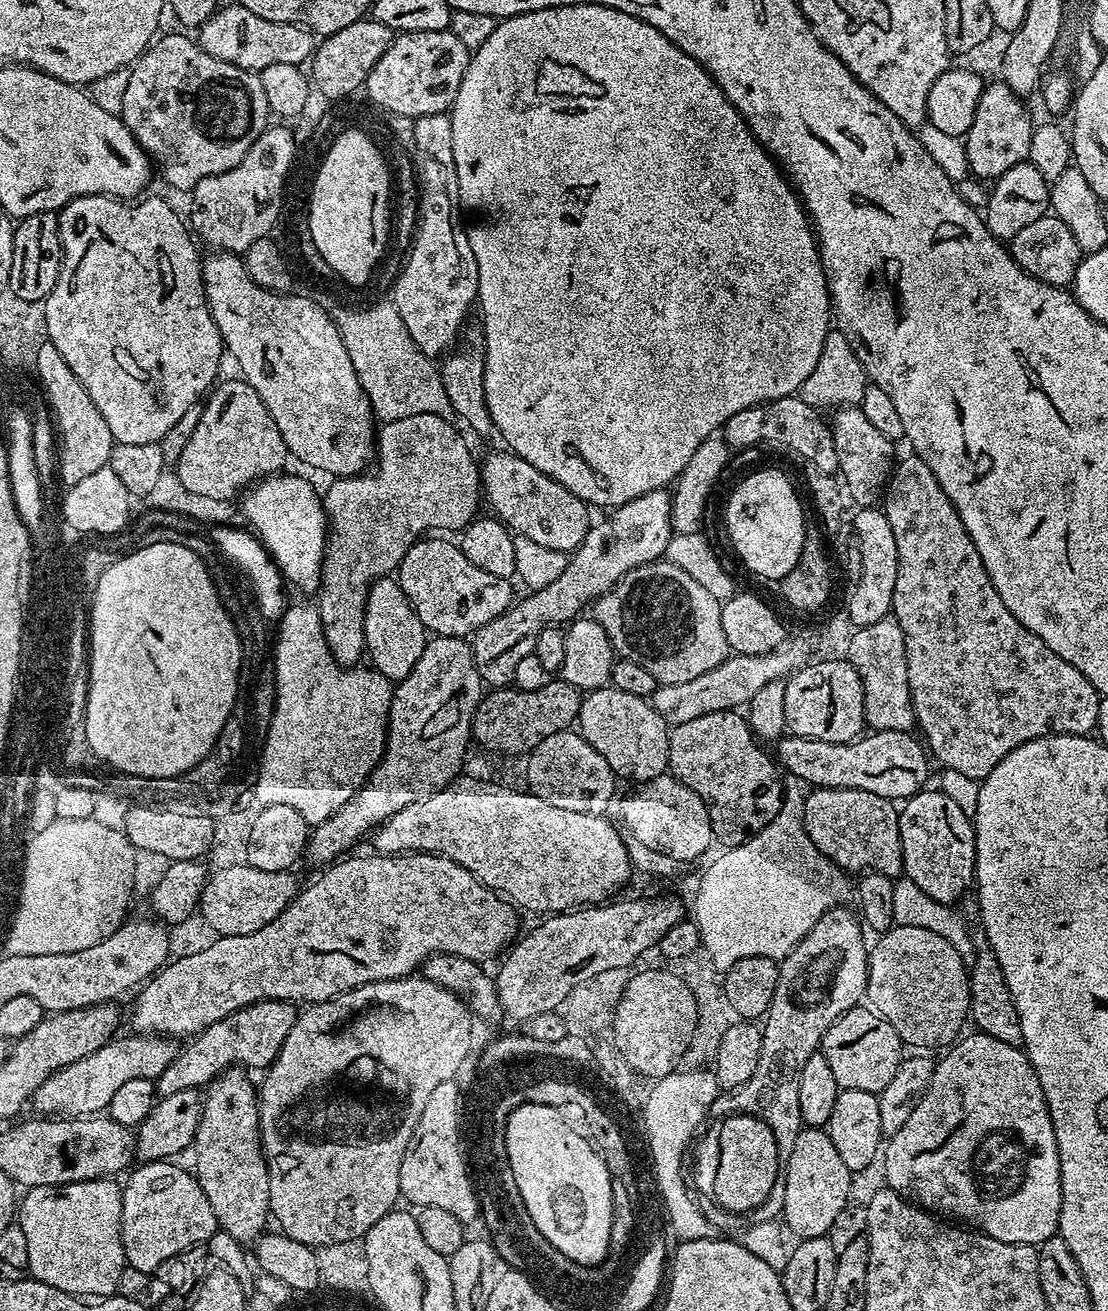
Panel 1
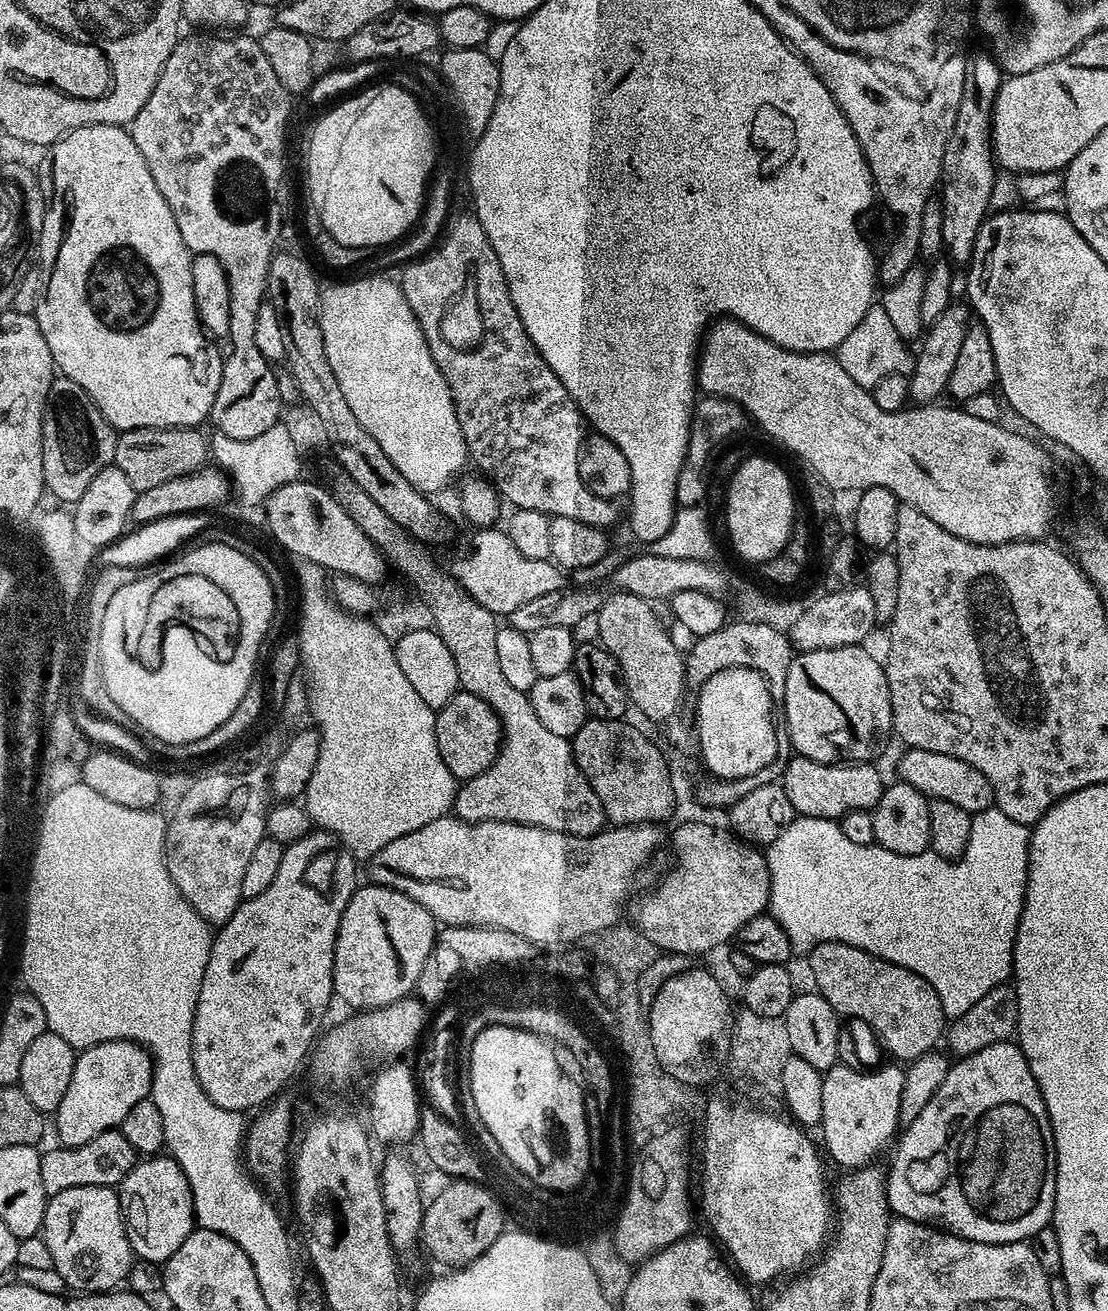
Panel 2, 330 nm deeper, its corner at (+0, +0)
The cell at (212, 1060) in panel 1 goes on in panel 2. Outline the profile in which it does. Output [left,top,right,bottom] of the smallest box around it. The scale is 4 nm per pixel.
[40,1130,138,1196]

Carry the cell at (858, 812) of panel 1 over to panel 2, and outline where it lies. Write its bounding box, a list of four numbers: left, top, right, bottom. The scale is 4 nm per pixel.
[782,755,886,821]

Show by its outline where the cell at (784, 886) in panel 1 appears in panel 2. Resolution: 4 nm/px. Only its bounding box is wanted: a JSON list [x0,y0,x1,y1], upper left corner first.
[766,806,1029,1018]

